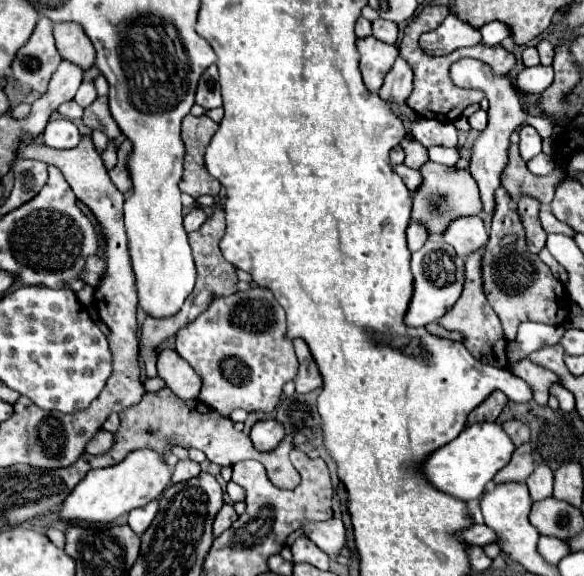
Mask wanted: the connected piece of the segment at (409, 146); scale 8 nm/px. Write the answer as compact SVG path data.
M410 135L404 137L400 146L402 146L404 152L406 152L406 160L404 160L404 164L410 166L410 168L420 168L420 166L428 160L427 148L425 148L420 142L415 141Z

